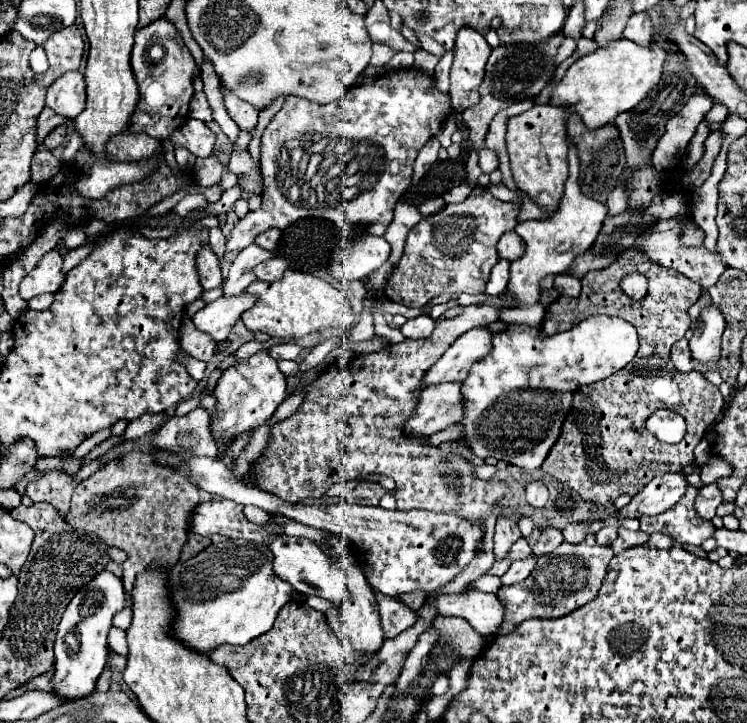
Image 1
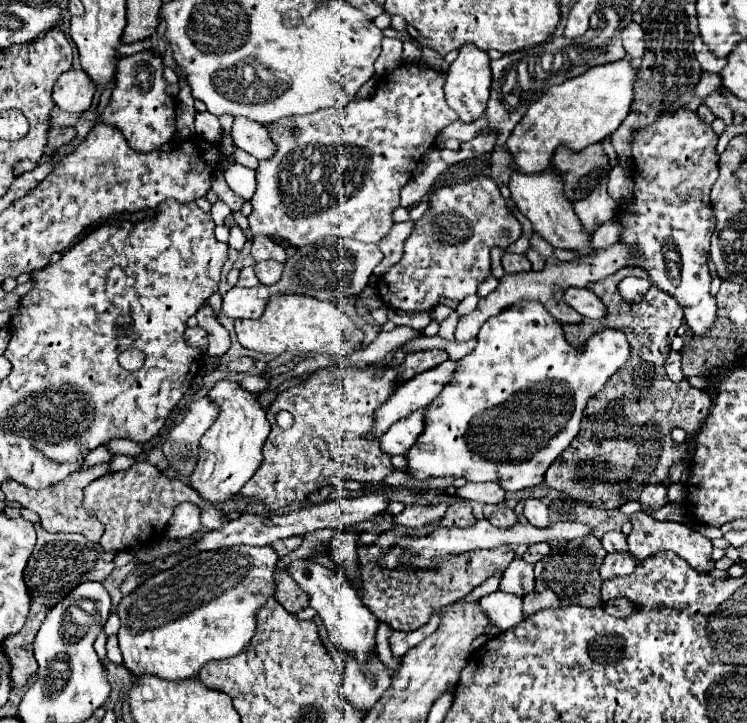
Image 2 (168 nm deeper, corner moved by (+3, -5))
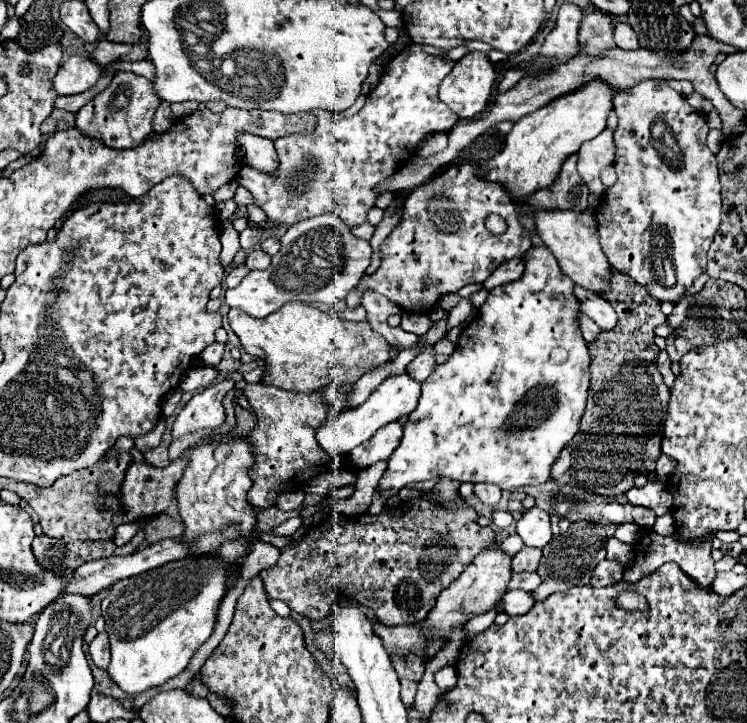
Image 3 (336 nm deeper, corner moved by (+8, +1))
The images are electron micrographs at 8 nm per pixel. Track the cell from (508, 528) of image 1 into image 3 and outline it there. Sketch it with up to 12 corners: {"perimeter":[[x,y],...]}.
{"perimeter":[[474,484],[484,504],[496,506],[502,490],[492,484]]}

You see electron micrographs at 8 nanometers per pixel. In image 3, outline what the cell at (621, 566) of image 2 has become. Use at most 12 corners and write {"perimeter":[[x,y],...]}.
{"perimeter":[[602,560],[590,584],[596,588],[622,580],[618,562]]}

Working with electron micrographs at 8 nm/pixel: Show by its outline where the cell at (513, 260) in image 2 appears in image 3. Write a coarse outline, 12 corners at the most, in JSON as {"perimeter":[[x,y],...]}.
{"perimeter":[[522,258],[500,264],[482,286],[496,286],[518,280],[524,272]]}

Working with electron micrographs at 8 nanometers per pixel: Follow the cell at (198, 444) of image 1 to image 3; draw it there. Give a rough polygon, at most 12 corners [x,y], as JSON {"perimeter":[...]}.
{"perimeter":[[224,378],[194,394],[172,426],[172,438],[226,422]]}

